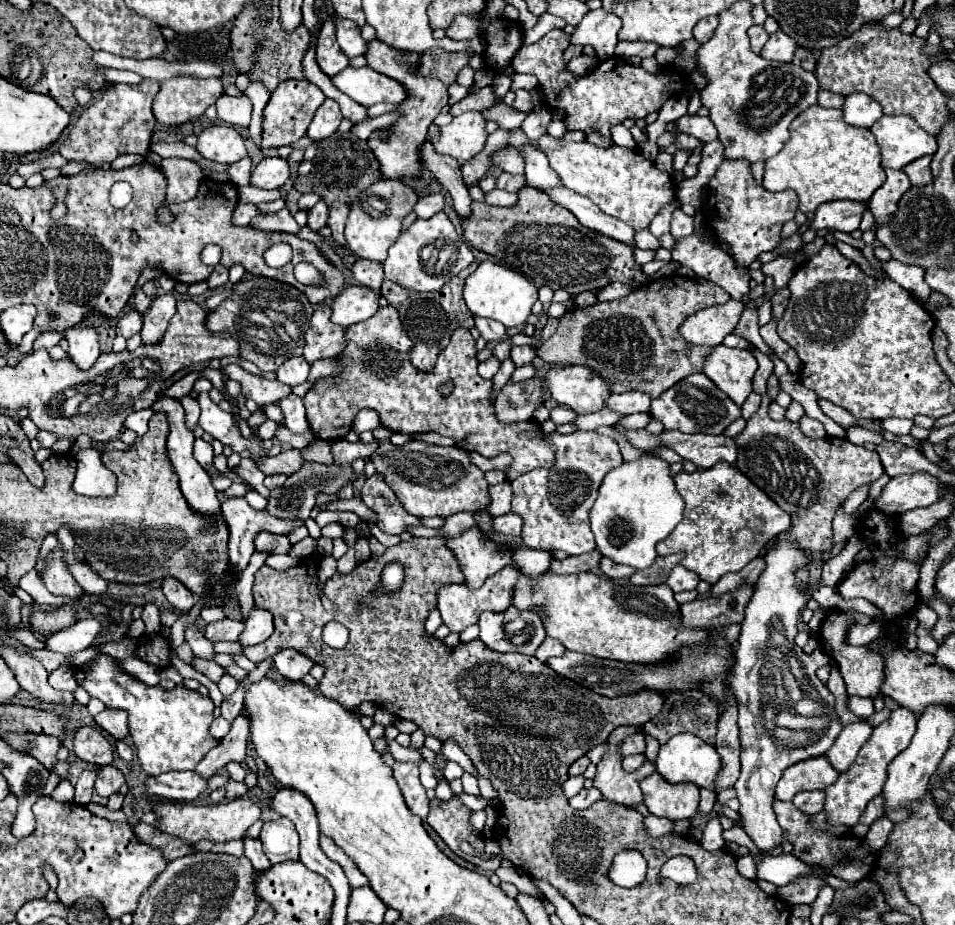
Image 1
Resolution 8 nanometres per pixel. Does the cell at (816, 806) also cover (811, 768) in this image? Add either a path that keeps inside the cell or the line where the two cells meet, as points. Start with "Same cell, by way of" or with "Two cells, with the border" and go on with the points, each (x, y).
Two cells, with the border (792, 802), (792, 799), (802, 791), (825, 790)

